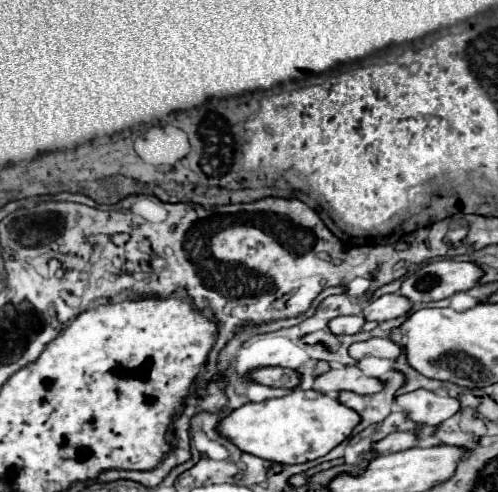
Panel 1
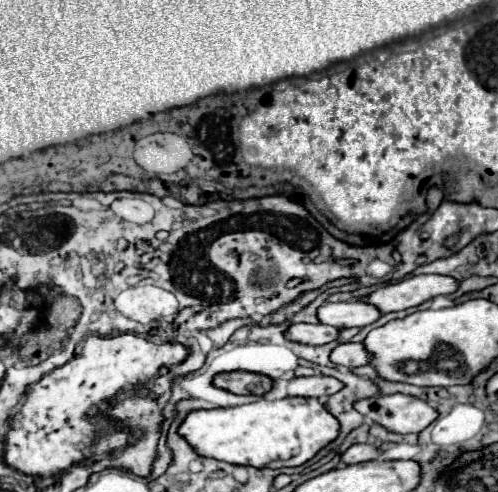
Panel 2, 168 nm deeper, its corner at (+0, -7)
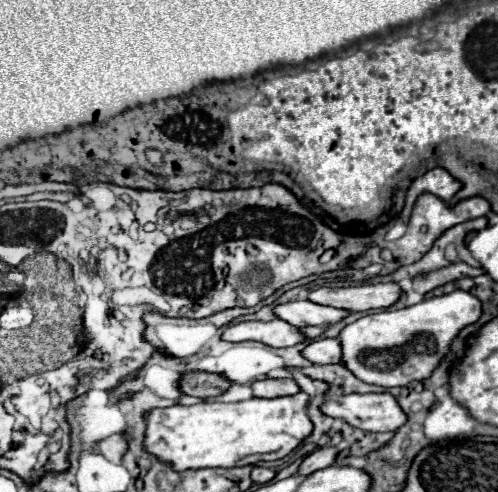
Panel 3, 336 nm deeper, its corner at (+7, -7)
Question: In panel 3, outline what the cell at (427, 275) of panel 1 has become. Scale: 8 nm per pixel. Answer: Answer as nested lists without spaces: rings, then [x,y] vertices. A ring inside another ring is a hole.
[[[388,282],[388,284],[360,284],[352,288],[316,288],[308,292],[308,300],[350,312],[366,312],[392,306],[400,298],[400,294],[402,294],[400,286]]]

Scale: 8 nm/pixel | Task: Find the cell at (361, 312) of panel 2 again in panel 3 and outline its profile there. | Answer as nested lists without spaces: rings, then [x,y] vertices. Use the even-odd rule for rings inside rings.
[[[294,300],[286,304],[278,304],[274,308],[274,316],[292,324],[292,326],[324,326],[334,324],[346,318],[350,312],[338,308],[324,308],[320,304],[312,304],[310,300]]]

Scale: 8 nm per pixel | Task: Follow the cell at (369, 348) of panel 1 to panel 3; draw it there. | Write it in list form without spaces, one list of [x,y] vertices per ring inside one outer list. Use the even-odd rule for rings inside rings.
[[[320,338],[304,346],[302,356],[312,364],[338,364],[340,362],[340,342],[334,338]]]

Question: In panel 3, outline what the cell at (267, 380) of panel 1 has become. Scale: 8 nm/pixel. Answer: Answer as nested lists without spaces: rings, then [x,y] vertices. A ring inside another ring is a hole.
[[[184,372],[180,378],[180,392],[196,398],[212,398],[228,388],[228,380],[210,372]]]

